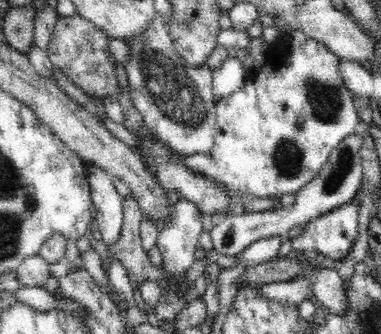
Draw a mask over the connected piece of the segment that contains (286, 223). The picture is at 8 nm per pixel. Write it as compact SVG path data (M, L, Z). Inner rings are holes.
M354 133L347 136L330 154L330 158L321 171L304 188L295 194L295 202L291 206L280 207L268 212L242 212L242 214L226 214L216 219L213 228L209 231L213 242L213 251L224 256L240 254L249 244L268 238L287 234L291 228L304 225L309 220L329 213L331 210L349 203L361 190L362 178L362 148L363 139Z

